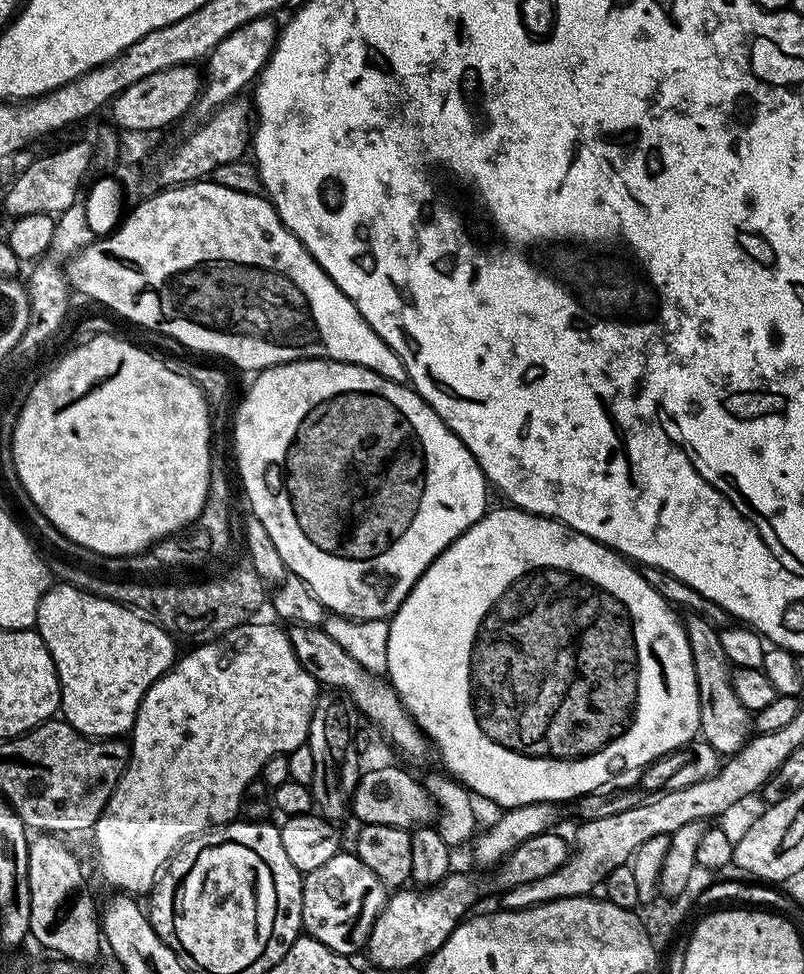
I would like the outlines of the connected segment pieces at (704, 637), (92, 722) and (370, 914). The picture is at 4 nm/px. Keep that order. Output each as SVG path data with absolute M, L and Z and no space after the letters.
M692 614L684 620L684 629L690 642L690 654L694 658L700 695L699 735L707 744L714 746L714 750L718 753L739 752L750 739L754 720L748 708L738 700L738 694L734 694L732 689L732 672L726 654L722 650L720 628L707 617Z
M63 582L53 583L38 602L34 628L40 633L42 642L46 642L56 667L56 677L60 683L59 711L63 719L74 731L89 738L120 738L131 733L146 690L150 690L154 681L178 659L176 644L172 641L175 640L173 633L167 628L161 628L153 620L117 600L98 598Z
M341 850L336 853L330 862L318 866L318 870L310 870L303 873L302 886L302 924L303 931L313 936L322 946L334 950L338 954L349 958L355 957L355 952L363 953L368 946L368 935L378 918L378 914L384 909L390 892L383 880L362 862L360 857L352 850Z

